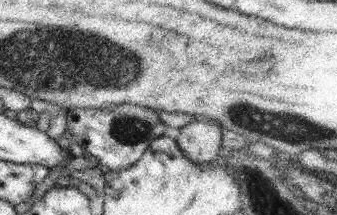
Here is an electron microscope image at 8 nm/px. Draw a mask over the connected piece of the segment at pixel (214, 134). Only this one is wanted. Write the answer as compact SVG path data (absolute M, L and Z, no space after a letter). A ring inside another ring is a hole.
M194 118L178 130L175 142L185 158L198 166L206 166L222 151L220 131L218 122Z

